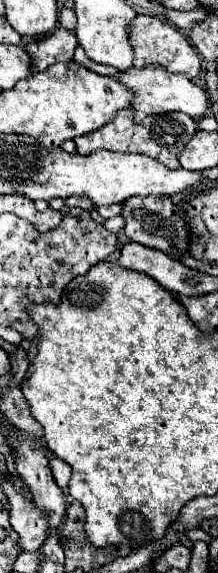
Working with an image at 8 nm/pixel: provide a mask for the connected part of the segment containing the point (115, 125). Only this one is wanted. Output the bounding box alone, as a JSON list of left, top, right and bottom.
[75,109,197,169]

